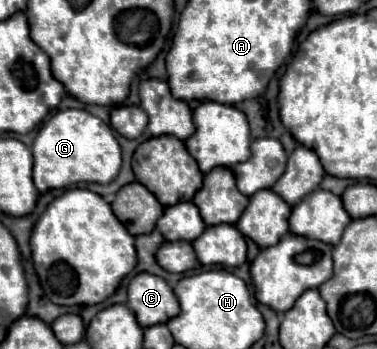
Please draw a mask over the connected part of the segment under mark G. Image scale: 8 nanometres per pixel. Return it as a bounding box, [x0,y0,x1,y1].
[32,109,122,193]

